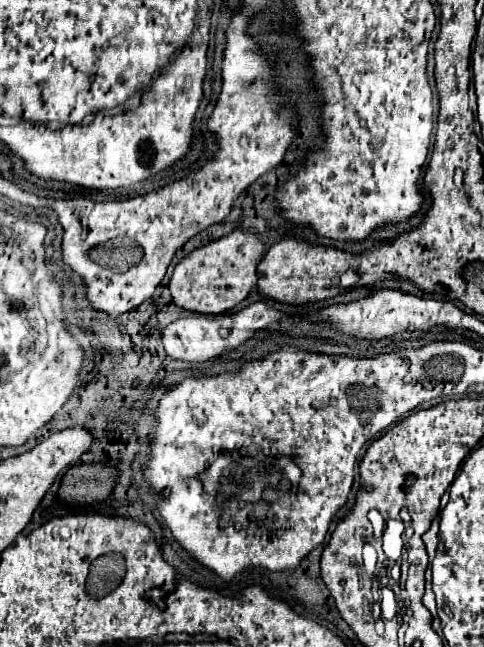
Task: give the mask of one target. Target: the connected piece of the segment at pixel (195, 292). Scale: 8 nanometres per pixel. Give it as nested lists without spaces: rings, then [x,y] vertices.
[[[237,228],[231,234],[213,240],[189,252],[173,270],[169,290],[179,308],[193,312],[219,314],[237,306],[257,286],[257,266],[265,258],[265,242],[253,230]]]

